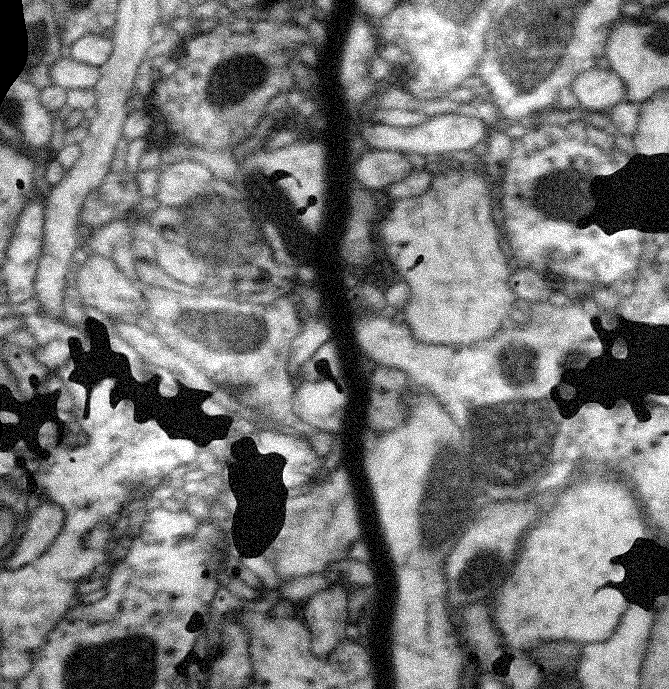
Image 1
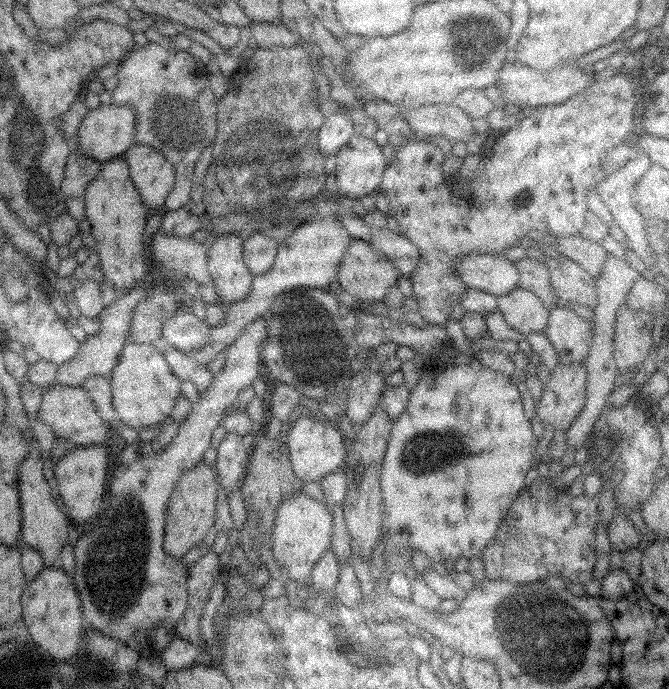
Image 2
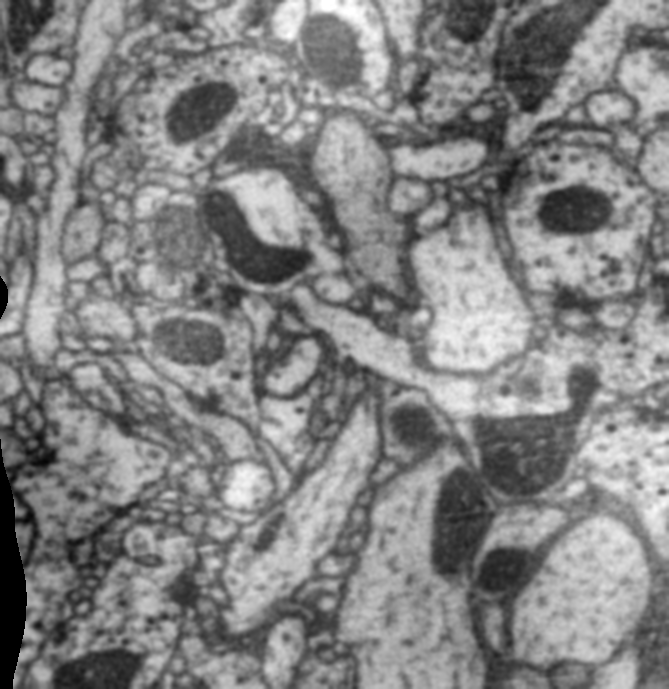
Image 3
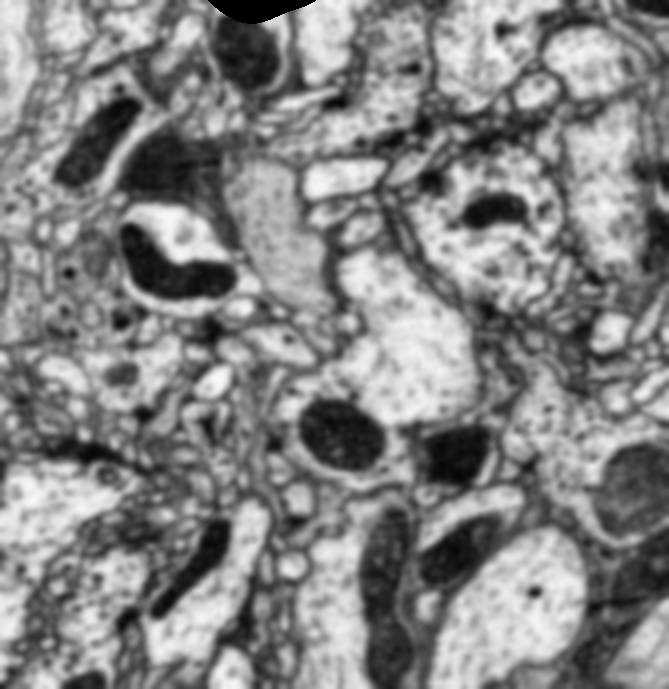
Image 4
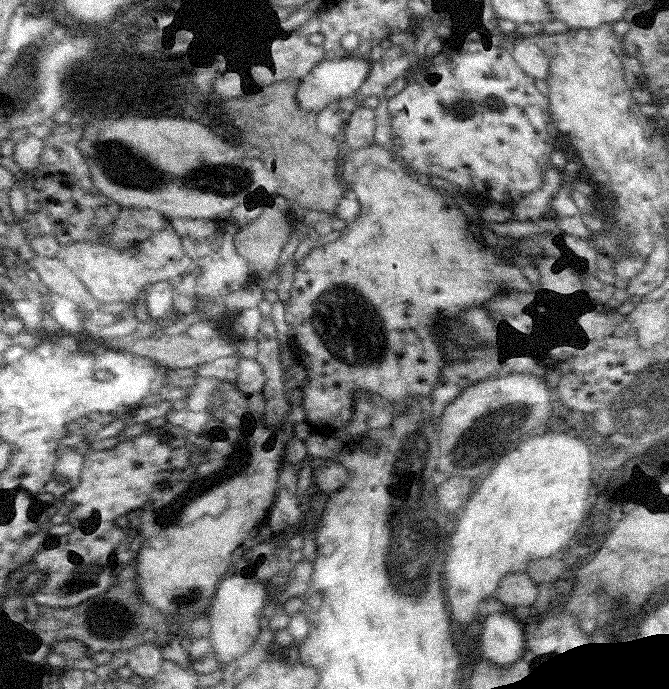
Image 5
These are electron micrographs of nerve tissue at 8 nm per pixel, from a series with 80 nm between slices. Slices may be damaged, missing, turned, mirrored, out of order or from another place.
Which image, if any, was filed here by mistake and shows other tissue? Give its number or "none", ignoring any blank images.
2

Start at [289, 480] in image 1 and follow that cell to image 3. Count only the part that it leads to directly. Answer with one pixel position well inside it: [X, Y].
[247, 485]

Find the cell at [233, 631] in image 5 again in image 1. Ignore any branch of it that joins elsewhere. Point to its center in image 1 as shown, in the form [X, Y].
[326, 615]

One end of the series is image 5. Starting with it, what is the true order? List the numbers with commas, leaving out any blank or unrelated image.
5, 4, 3, 1

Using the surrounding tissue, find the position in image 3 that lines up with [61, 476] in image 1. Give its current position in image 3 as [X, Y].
[31, 489]

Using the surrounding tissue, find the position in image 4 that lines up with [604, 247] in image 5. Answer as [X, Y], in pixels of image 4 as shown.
[585, 337]

